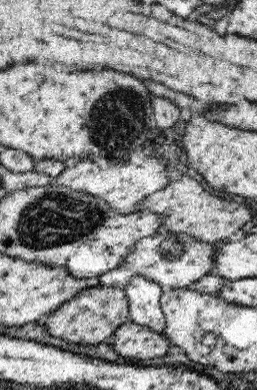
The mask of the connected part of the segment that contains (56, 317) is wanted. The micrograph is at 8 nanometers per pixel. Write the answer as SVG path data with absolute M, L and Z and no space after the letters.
M98 284L75 294L71 300L63 302L57 310L47 316L43 326L55 338L62 338L71 344L99 344L107 340L123 322L129 320L126 291L117 287Z

